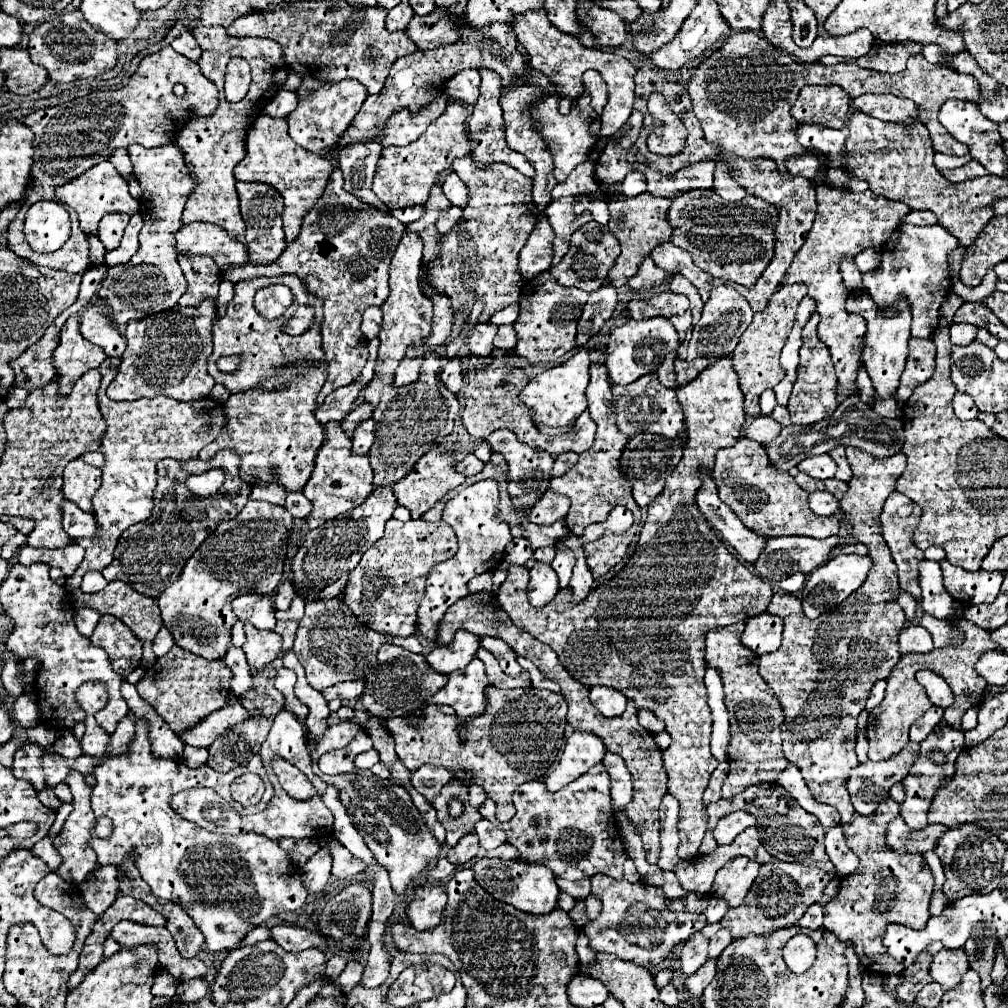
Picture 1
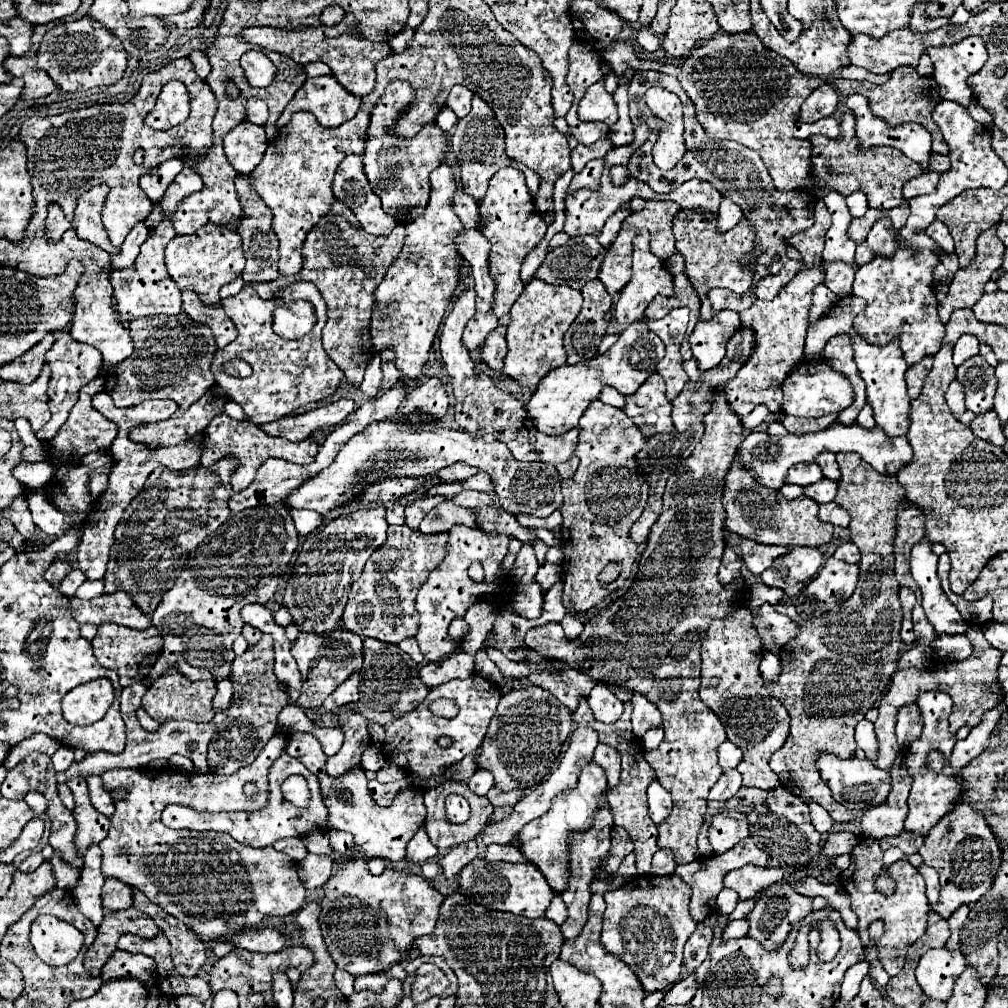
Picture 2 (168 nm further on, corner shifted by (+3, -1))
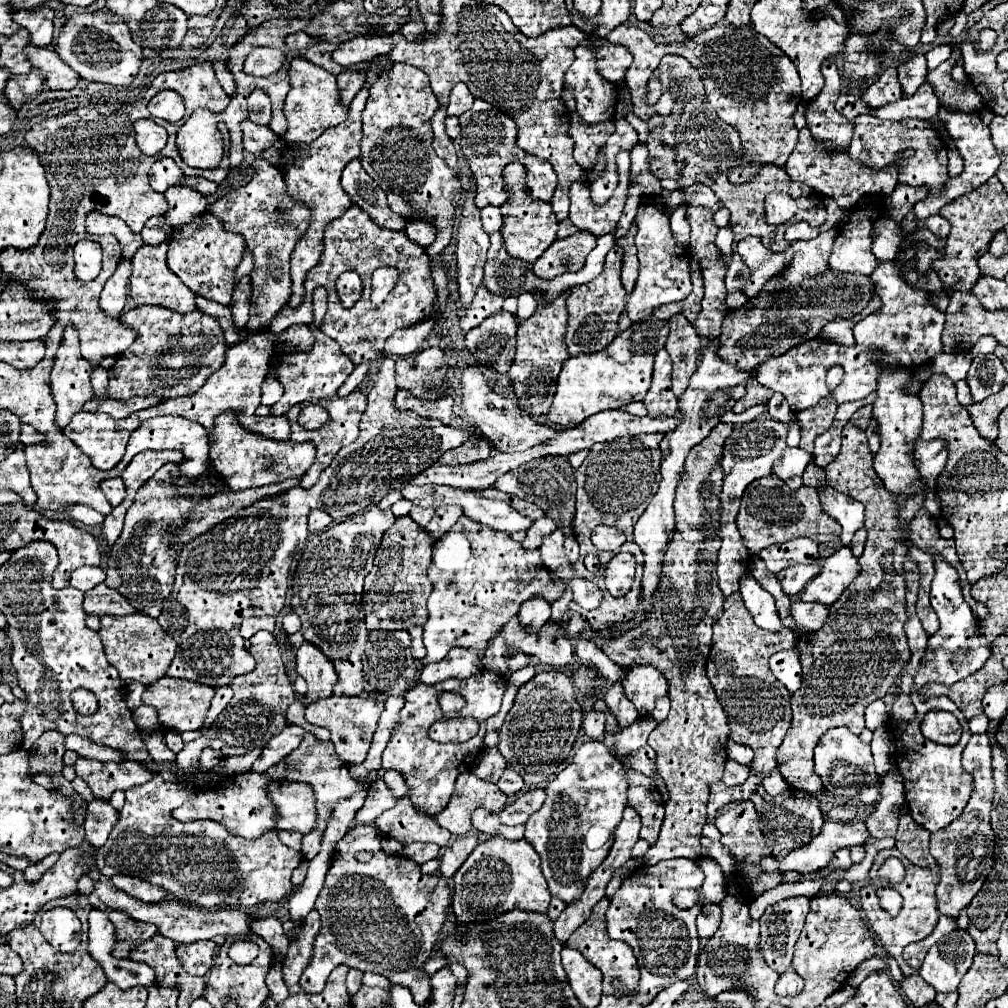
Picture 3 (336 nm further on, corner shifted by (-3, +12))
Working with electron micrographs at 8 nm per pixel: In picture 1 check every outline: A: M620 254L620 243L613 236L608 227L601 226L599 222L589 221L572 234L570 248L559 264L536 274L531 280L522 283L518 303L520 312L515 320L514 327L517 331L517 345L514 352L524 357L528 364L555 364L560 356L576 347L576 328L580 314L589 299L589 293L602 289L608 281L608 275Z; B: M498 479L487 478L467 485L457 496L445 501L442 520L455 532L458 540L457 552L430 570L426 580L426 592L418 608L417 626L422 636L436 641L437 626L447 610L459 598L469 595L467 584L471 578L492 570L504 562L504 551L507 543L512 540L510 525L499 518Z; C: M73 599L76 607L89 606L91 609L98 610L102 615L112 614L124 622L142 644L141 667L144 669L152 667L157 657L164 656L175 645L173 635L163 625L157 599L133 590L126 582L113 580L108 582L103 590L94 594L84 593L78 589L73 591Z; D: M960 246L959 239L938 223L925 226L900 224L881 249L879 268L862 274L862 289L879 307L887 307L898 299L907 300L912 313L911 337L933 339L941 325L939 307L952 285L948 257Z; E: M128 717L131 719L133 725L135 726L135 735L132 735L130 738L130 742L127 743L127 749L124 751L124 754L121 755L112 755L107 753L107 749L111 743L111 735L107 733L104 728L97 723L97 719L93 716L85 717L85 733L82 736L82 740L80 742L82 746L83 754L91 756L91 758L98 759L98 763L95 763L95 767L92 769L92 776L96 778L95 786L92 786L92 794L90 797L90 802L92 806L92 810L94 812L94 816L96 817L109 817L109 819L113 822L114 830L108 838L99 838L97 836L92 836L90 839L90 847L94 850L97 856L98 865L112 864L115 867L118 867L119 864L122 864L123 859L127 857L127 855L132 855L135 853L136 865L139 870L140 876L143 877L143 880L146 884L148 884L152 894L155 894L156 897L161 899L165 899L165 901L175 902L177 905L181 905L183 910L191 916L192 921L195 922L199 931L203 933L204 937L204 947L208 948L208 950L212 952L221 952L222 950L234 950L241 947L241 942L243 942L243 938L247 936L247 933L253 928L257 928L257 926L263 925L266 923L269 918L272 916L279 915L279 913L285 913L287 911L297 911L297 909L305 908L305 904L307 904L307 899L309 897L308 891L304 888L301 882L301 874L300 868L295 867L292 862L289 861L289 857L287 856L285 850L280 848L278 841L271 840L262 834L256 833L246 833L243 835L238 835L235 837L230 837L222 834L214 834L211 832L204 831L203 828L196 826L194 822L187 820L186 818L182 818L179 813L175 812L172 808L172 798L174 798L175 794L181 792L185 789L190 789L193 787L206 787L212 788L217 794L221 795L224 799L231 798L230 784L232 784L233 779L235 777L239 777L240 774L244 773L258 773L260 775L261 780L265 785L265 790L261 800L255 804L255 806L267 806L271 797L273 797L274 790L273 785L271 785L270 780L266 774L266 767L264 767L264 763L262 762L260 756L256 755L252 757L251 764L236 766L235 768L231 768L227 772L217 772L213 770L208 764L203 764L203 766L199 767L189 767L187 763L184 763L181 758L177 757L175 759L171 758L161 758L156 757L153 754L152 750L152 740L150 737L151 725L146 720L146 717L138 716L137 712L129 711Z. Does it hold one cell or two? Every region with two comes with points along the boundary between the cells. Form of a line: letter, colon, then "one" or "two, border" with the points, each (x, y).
A: two, border (550, 270), (550, 273), (563, 285), (576, 286), (588, 293)
B: one
C: two, border (163, 626), (156, 632), (151, 644), (152, 651), (156, 657)
D: one
E: one

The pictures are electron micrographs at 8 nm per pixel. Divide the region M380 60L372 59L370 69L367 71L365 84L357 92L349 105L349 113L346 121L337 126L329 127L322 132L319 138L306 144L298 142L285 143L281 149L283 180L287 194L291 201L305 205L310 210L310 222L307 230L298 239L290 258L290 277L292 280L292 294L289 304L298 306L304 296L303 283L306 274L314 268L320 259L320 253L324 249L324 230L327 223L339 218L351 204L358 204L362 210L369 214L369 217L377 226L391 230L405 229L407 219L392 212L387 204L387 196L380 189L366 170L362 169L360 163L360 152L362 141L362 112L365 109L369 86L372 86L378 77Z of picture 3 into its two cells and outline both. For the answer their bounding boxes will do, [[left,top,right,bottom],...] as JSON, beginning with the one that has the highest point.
[[280,58,380,306],[341,158,407,230]]

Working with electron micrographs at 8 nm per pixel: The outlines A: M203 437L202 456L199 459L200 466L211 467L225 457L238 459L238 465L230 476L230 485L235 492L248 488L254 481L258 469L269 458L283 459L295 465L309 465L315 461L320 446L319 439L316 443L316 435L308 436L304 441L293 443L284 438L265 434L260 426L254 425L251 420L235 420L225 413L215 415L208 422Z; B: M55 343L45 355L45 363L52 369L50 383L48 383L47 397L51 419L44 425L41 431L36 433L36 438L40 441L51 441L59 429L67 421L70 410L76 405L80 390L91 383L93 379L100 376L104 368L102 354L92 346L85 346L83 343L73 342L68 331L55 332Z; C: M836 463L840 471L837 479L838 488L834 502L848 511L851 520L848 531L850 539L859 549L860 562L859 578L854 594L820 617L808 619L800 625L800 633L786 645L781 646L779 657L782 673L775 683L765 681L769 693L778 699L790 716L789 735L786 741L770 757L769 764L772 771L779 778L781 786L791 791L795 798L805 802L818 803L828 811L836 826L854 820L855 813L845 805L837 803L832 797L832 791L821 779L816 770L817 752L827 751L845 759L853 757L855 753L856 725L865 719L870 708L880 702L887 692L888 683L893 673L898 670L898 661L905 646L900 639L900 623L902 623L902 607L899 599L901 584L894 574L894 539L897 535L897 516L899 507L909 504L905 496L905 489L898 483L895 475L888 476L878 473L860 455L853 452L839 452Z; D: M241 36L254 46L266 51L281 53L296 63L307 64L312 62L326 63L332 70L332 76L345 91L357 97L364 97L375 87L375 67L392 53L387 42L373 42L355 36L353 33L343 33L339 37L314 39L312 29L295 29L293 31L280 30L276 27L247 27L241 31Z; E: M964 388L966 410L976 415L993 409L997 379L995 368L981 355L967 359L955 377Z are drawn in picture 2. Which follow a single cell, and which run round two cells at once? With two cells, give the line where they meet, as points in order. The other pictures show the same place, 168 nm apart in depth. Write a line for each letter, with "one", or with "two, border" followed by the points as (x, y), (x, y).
A: one
B: one
C: one
D: one
E: one

